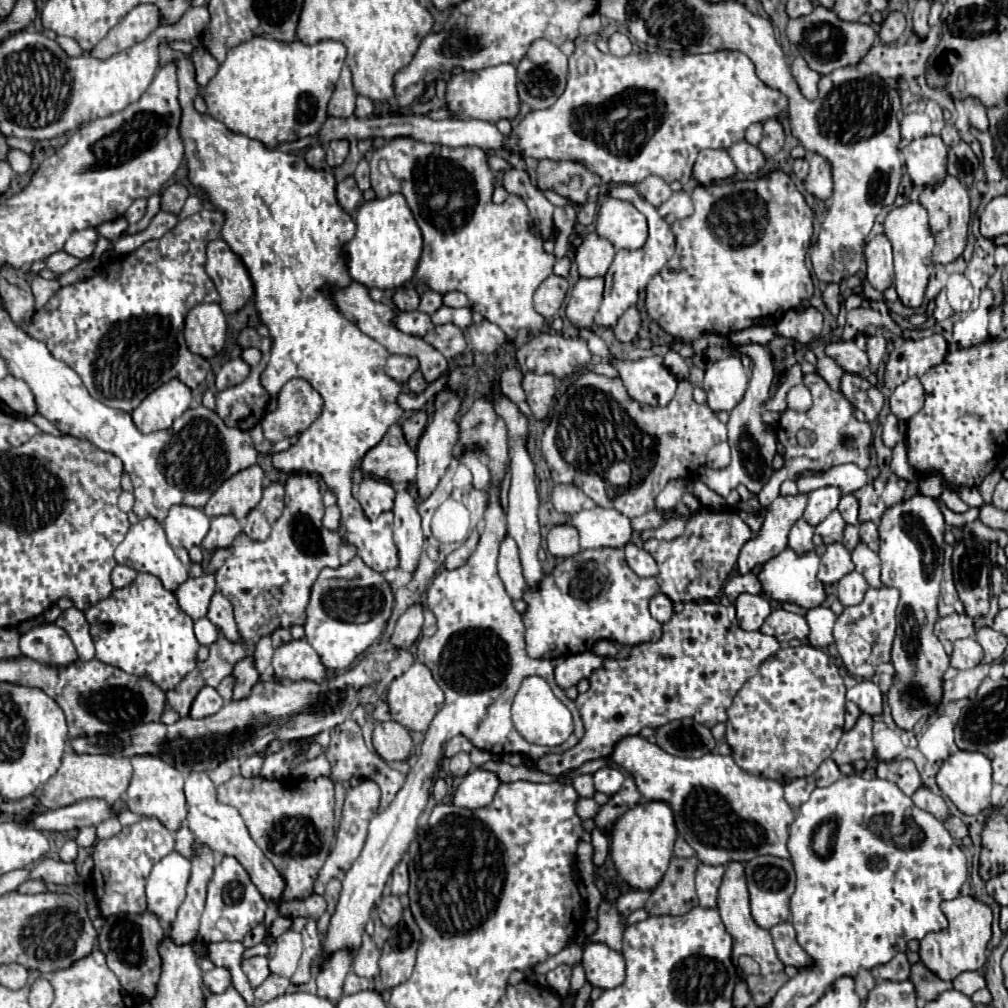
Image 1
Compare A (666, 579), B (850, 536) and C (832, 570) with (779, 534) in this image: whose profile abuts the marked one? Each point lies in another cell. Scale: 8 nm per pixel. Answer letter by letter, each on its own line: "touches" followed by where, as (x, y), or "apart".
A: touches (739, 553)
B: apart
C: apart

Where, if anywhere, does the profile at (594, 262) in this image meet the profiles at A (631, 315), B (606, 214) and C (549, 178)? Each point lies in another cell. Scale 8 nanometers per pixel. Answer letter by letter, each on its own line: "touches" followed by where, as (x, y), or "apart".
A: apart
B: touches (605, 238)
C: apart

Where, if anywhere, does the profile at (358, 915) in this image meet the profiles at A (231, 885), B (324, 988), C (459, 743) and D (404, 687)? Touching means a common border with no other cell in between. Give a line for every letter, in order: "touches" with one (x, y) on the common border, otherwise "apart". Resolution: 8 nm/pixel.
A: apart
B: touches (339, 950)
C: touches (454, 736)
D: touches (439, 688)

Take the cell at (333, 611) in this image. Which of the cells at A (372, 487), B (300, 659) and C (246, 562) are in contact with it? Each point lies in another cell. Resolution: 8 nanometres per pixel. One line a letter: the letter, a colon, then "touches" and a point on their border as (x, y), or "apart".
A: apart
B: touches (317, 654)
C: touches (315, 581)

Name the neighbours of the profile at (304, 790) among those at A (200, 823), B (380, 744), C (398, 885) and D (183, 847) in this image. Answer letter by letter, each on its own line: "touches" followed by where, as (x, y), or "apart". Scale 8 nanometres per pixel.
A: touches (254, 840)
B: apart
C: apart
D: apart

